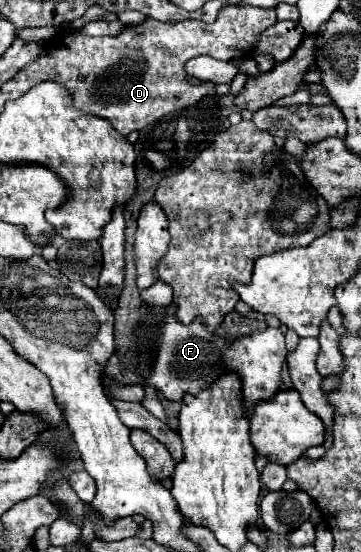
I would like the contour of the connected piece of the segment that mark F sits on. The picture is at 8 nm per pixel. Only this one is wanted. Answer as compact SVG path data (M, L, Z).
M158 308L160 316L166 318L162 324L162 338L158 342L158 354L154 358L154 366L150 370L150 378L142 380L140 384L154 384L158 392L172 402L182 400L182 396L198 394L206 384L212 384L218 376L226 370L238 372L244 386L244 408L250 412L256 402L274 396L280 388L280 370L282 362L288 354L284 346L284 334L278 328L266 328L262 332L254 332L252 336L238 338L234 344L228 344L224 338L204 330L198 322L190 326L182 326L176 322L174 316L168 316L164 308Z

